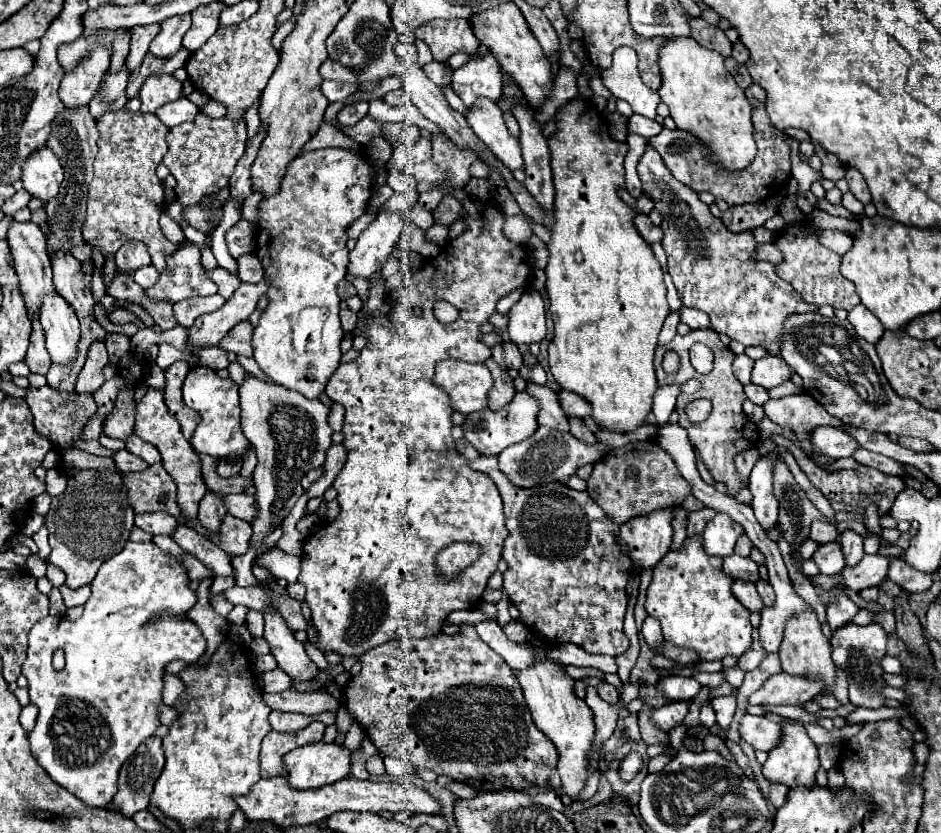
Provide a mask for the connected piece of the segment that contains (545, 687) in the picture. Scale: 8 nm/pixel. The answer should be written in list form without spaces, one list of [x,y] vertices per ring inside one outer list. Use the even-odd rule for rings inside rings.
[[[536,661],[534,667],[526,671],[516,673],[518,683],[524,691],[526,705],[532,713],[532,719],[536,727],[550,737],[550,741],[558,749],[558,775],[562,779],[562,795],[570,797],[572,801],[578,799],[580,791],[586,785],[588,773],[590,773],[590,751],[594,749],[594,735],[596,735],[596,725],[594,725],[594,715],[592,709],[576,697],[574,693],[574,681],[566,677],[560,671],[560,663],[554,661]]]

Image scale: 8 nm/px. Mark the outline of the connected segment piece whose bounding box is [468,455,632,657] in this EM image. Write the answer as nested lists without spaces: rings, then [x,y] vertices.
[[[480,455],[468,465],[486,473],[496,483],[504,501],[506,527],[510,531],[502,549],[502,559],[508,563],[508,571],[504,573],[504,591],[518,607],[520,621],[548,645],[574,643],[586,653],[606,653],[612,657],[622,655],[630,647],[622,625],[628,605],[626,583],[632,571],[632,561],[618,543],[618,525],[608,521],[610,517],[586,491],[574,491],[564,483],[546,483],[536,489],[516,489],[514,485],[508,485],[508,479],[500,473],[496,455]]]

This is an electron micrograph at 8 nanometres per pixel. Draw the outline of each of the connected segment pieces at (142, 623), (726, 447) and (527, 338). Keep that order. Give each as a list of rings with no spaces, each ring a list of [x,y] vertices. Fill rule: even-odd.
[[[128,541],[118,555],[104,561],[104,565],[100,567],[96,579],[90,583],[92,585],[92,595],[90,595],[80,619],[68,621],[68,619],[64,619],[64,615],[62,617],[60,615],[58,617],[48,615],[40,623],[36,623],[28,633],[30,641],[28,641],[28,649],[26,649],[26,661],[22,665],[22,675],[28,679],[30,701],[38,707],[36,725],[28,733],[32,755],[36,757],[40,767],[50,775],[50,779],[54,783],[68,789],[72,795],[76,795],[80,801],[84,801],[90,807],[106,807],[112,801],[112,797],[116,795],[116,781],[118,781],[118,771],[120,771],[122,763],[138,749],[140,743],[144,743],[148,737],[152,737],[154,731],[162,725],[160,723],[160,705],[164,703],[162,701],[162,689],[164,689],[164,673],[166,673],[164,669],[166,669],[166,665],[174,659],[180,659],[180,661],[186,661],[186,663],[196,663],[200,659],[200,655],[206,651],[206,639],[204,639],[200,627],[186,617],[186,611],[196,603],[196,595],[194,595],[194,591],[188,589],[188,581],[190,579],[188,579],[186,569],[174,557],[170,557],[162,549],[158,549],[152,541],[150,543],[132,543],[132,541]],[[60,647],[64,649],[64,655],[66,655],[66,667],[62,671],[56,671],[52,667],[52,653]]]
[[[712,329],[690,331],[686,337],[676,335],[664,349],[676,349],[676,351],[680,353],[680,369],[678,369],[676,377],[670,377],[672,383],[684,385],[684,383],[686,383],[688,379],[692,379],[692,377],[696,377],[696,379],[702,381],[702,389],[700,389],[698,393],[694,393],[694,395],[680,393],[680,395],[678,395],[678,401],[676,401],[676,411],[678,411],[678,415],[680,415],[680,421],[678,421],[678,423],[688,431],[688,437],[690,437],[690,443],[692,443],[696,455],[704,461],[704,465],[706,465],[706,469],[712,473],[714,481],[724,481],[724,483],[728,485],[728,495],[734,497],[736,491],[738,491],[740,485],[742,485],[742,479],[738,477],[732,459],[734,459],[736,453],[754,447],[756,441],[758,441],[758,427],[756,427],[756,423],[752,423],[752,421],[744,415],[744,411],[742,411],[744,387],[742,387],[742,383],[740,383],[740,381],[734,377],[734,373],[732,373],[732,359],[734,359],[734,353],[732,353],[730,349],[726,349],[726,347],[720,343],[718,333],[712,331]],[[696,341],[708,345],[708,347],[712,349],[712,353],[714,353],[714,369],[712,369],[708,375],[698,373],[698,371],[690,365],[688,349],[690,349]],[[700,397],[712,401],[712,405],[714,405],[714,407],[712,407],[712,413],[710,413],[710,417],[708,417],[706,421],[702,421],[702,423],[690,423],[690,421],[686,419],[684,407],[686,407],[686,403],[690,403],[690,401],[694,401],[694,399],[700,399]]]
[[[528,289],[522,299],[510,309],[508,323],[510,341],[518,347],[542,343],[546,339],[546,317],[544,301],[536,289]]]

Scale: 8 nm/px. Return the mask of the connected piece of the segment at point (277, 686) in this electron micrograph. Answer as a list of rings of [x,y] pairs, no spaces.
[[[272,669],[266,673],[260,673],[260,679],[264,681],[264,691],[284,691],[290,687],[290,675],[282,669]]]

